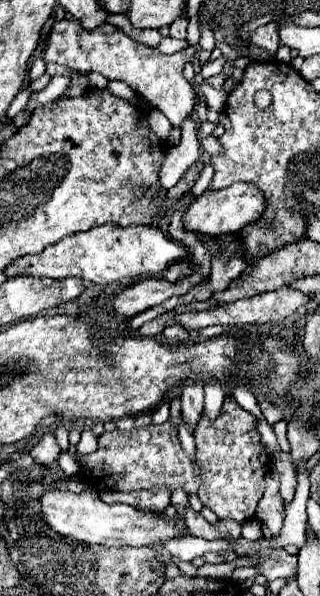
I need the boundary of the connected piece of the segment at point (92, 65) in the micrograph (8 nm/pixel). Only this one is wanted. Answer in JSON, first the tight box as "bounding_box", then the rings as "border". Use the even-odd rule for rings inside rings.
{"bounding_box":[43,18,195,126],"border":[[[63,18],[55,22],[43,52],[45,62],[63,64],[81,74],[99,72],[109,80],[127,82],[139,96],[143,96],[151,106],[163,112],[173,126],[181,126],[181,122],[195,108],[195,90],[183,76],[183,66],[189,60],[193,60],[193,56],[195,56],[193,46],[187,46],[181,52],[167,56],[161,54],[159,48],[135,42],[115,26],[103,24],[93,30],[87,30],[81,26],[77,18]]]}

